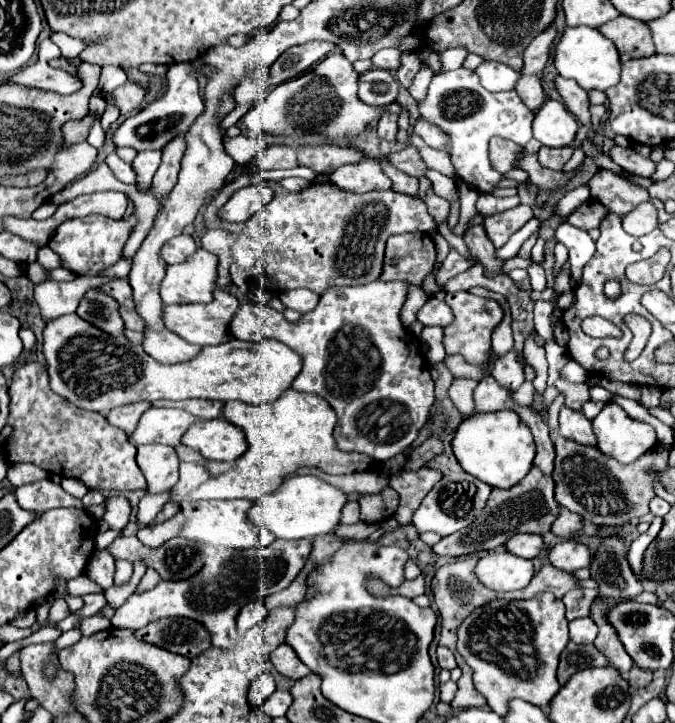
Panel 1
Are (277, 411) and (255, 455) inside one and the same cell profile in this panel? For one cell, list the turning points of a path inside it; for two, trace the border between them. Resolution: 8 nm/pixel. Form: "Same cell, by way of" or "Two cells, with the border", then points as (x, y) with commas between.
Same cell, by way of (277, 423), (256, 455)

